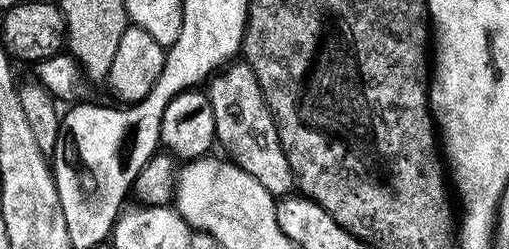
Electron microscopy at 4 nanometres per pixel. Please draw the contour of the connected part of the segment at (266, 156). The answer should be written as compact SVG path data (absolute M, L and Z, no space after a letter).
M243 60L234 61L208 79L207 93L211 112L215 116L216 141L220 145L222 142L229 149L230 156L234 158L232 161L240 169L246 170L251 177L259 180L259 184L263 184L263 188L267 188L270 194L280 195L285 178L287 182L289 165L279 144L275 120L263 96L263 88L259 88L255 72L251 72L251 68Z

